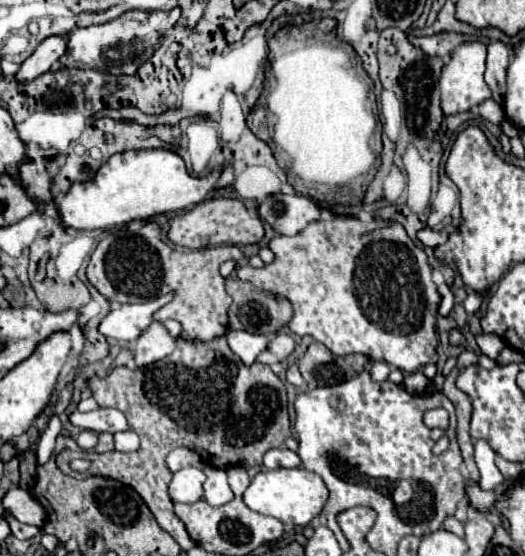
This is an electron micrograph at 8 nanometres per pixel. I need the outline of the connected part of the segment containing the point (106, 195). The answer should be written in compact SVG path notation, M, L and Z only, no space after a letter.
M163 148L127 150L113 154L91 180L75 182L59 202L61 224L75 230L99 230L127 224L129 220L151 218L153 214L169 214L205 202L219 182L221 170L215 168L207 176L191 176L179 154Z

